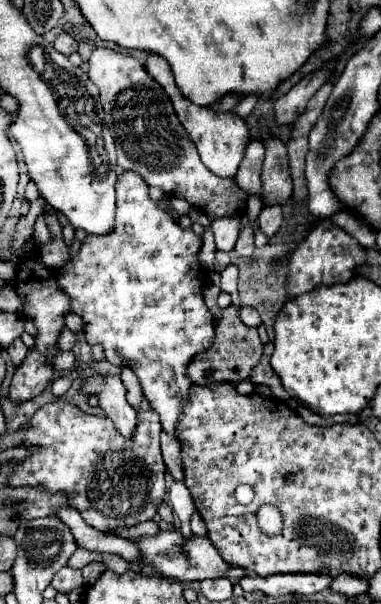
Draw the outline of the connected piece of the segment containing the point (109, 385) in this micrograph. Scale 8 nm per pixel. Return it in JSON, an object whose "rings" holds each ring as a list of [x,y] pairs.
{"rings":[[[108,376],[92,380],[84,386],[86,394],[98,394],[98,402],[106,416],[114,422],[116,430],[126,438],[132,440],[138,424],[138,412],[126,400],[126,388],[120,378]]]}

